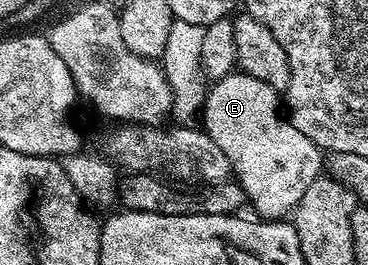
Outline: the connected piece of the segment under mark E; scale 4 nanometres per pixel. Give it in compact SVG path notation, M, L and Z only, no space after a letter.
M232 73L214 80L206 88L206 95L201 112L201 127L213 141L213 145L221 148L221 153L229 157L231 175L234 182L241 185L247 195L247 203L255 206L254 214L268 221L279 221L286 213L294 212L301 201L301 193L313 185L325 167L324 152L305 133L293 129L291 120L285 117L281 106L280 92L275 91L265 81L257 81L257 77L249 77L242 73Z

